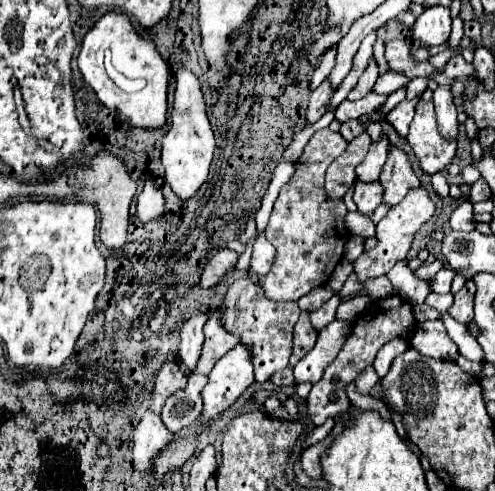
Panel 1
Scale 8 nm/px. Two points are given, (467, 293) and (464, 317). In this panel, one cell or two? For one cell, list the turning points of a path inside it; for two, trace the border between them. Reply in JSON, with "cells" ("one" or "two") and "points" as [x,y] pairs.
{"cells":"one","points":[[464,305]]}

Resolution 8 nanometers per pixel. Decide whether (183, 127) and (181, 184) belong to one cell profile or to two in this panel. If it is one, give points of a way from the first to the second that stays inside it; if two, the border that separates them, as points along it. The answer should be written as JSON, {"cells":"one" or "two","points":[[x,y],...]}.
{"cells":"one","points":[[183,182]]}

